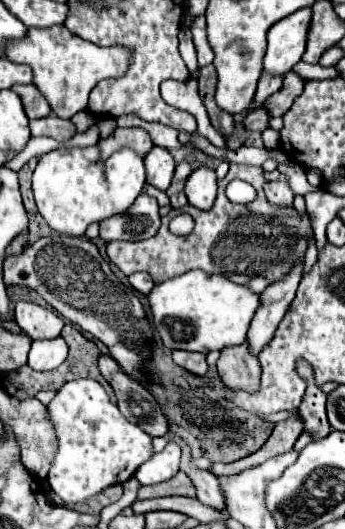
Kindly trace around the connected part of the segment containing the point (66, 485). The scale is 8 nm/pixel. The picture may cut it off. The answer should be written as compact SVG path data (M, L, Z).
M93 379L65 383L47 405L55 425L59 447L47 481L65 503L83 503L105 487L127 481L149 457L153 457L151 437L135 423L127 421L113 405L105 389Z

